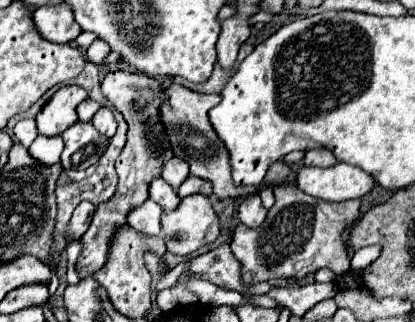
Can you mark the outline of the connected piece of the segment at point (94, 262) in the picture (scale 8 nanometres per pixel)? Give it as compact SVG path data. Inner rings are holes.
M110 71L102 81L102 91L114 103L114 107L124 115L124 119L128 123L128 141L116 159L116 171L120 177L118 191L110 201L104 201L96 207L92 223L80 239L82 251L76 261L76 273L80 279L84 279L84 275L92 275L106 263L106 255L108 255L108 247L110 247L114 229L120 225L126 225L128 211L148 199L150 181L154 177L160 177L162 165L174 157L172 147L164 133L164 125L158 117L158 107L164 101L164 91L156 79L152 79L144 73Z

